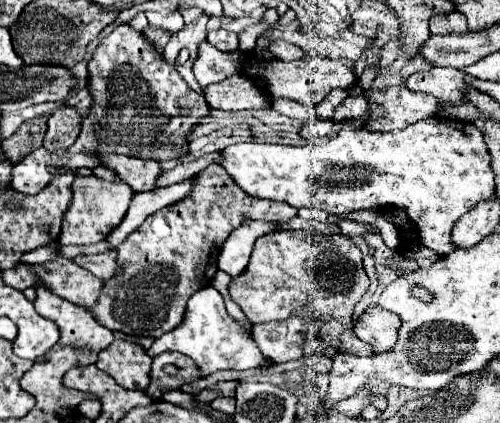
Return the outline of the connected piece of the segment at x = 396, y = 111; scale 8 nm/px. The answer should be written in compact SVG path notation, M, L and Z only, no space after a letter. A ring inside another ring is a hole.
M390 86L386 90L364 92L372 104L368 126L376 132L404 130L410 124L440 112L440 100L408 90L406 86Z

